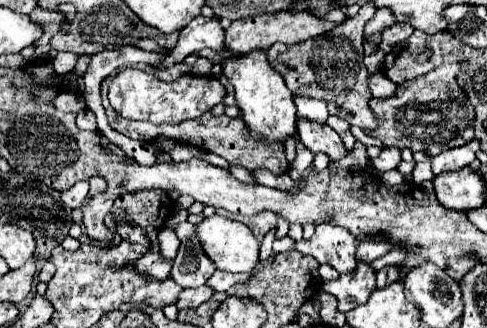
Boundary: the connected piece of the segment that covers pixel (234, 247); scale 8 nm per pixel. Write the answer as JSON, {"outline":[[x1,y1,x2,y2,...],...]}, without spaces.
{"outline":[[214,214,214,216,204,218,196,226,196,236,198,236,198,240,202,240,204,252,214,260,218,270,226,270,226,272,252,272,256,268,256,264,258,264,260,242,256,240,252,230,244,222,222,218,222,216]]}

